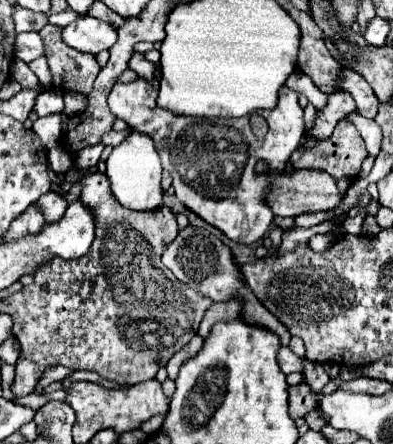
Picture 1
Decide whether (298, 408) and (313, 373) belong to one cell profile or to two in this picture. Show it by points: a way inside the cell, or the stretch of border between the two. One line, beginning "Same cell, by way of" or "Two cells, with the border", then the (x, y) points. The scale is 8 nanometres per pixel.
Two cells, with the border (305, 380), (306, 383), (310, 384), (311, 390), (315, 391), (315, 394), (318, 394), (320, 397)

